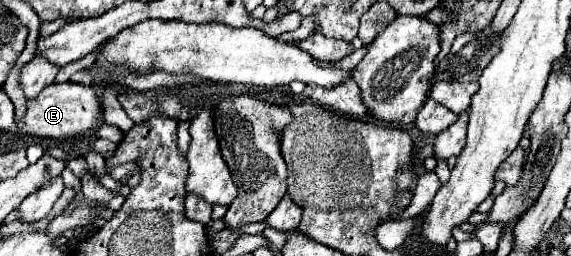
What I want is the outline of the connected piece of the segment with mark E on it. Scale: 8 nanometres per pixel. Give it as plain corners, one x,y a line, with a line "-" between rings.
62,82
62,84
50,84
46,86
36,98
26,98
26,114
22,120
16,120
18,132
32,134
32,136
46,136
46,138
64,138
64,136
80,136
88,132
98,116
100,116
100,104
96,100
94,88
82,86
76,82

